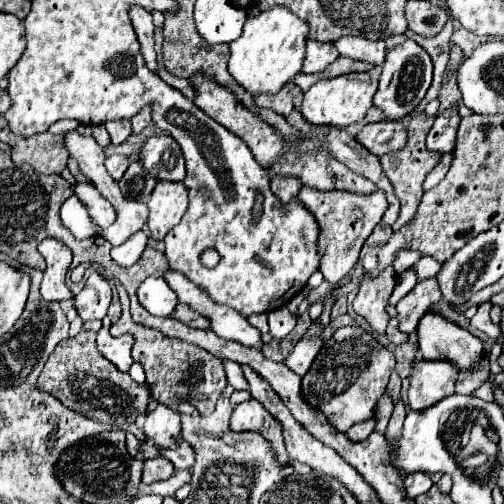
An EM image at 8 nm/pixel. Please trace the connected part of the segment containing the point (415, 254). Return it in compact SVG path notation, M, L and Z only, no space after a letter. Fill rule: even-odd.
M401 250L396 254L393 268L398 275L410 268L421 259L422 255L418 251Z

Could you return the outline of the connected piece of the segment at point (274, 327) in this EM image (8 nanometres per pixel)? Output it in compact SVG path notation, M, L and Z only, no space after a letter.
M282 305L268 313L268 325L270 325L272 337L280 339L280 337L286 337L296 327L296 317L288 311L286 305Z

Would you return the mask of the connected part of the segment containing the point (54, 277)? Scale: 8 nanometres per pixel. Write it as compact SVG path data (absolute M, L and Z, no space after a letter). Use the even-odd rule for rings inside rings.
M48 237L38 245L38 251L46 259L46 271L40 285L40 295L46 297L46 301L64 301L70 299L72 293L66 287L66 271L72 263L72 253L62 245L60 241L54 241L54 237Z

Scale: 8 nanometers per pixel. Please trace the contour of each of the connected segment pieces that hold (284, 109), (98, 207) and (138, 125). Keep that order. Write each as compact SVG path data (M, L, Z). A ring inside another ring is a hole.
M288 81L278 93L260 93L254 97L254 103L258 107L268 107L280 115L288 115L294 109L296 95L300 95L300 89L294 85L294 81Z
M78 183L76 185L76 195L80 201L84 201L88 205L88 211L90 211L90 217L96 225L100 227L108 227L112 225L116 213L112 209L112 205L88 183Z
M148 107L142 109L136 117L132 117L132 133L138 135L138 133L150 123L150 119L152 119L152 117L150 117L150 109L148 109Z

